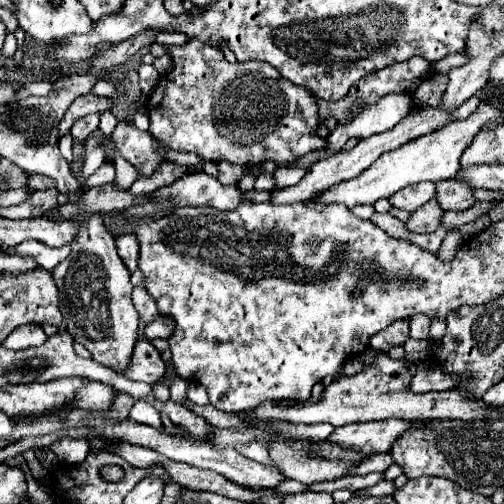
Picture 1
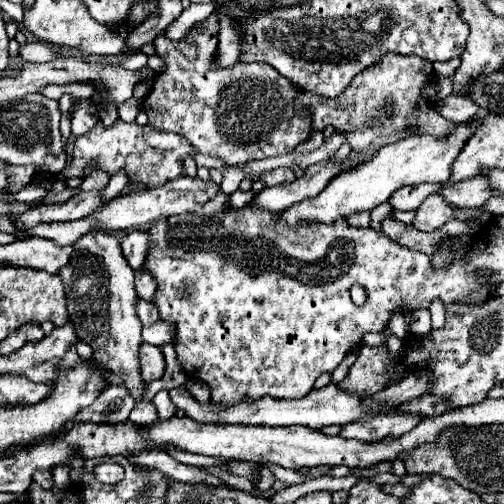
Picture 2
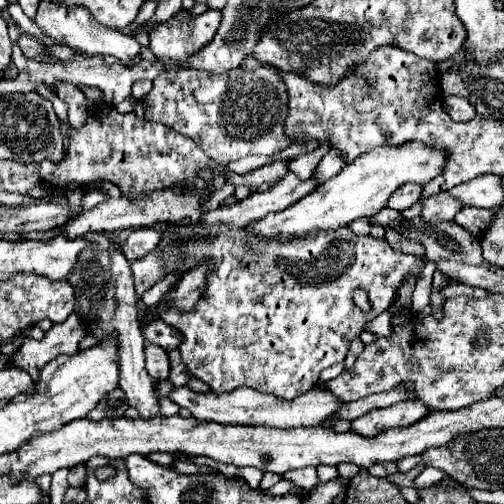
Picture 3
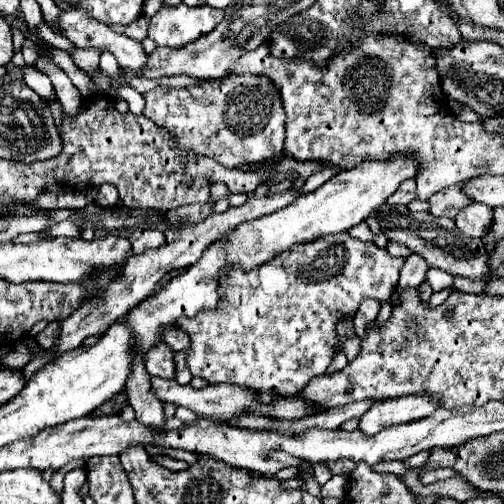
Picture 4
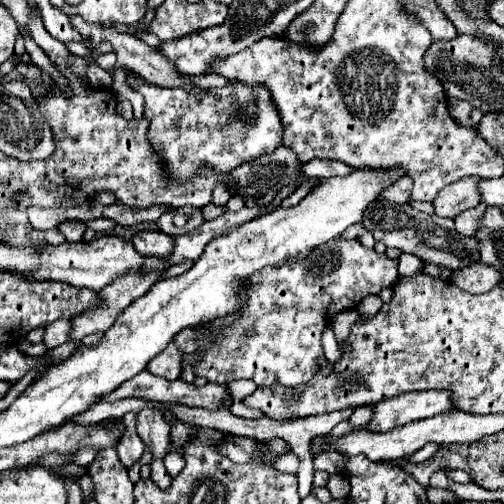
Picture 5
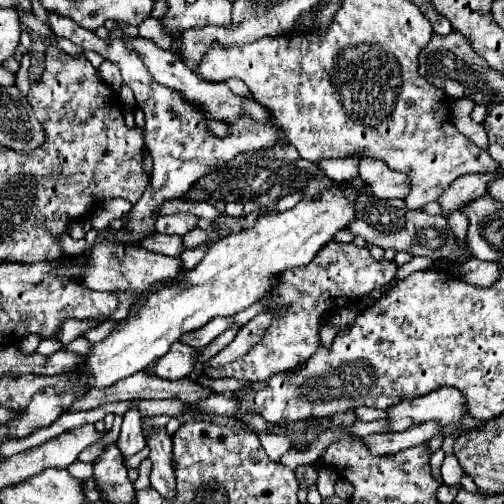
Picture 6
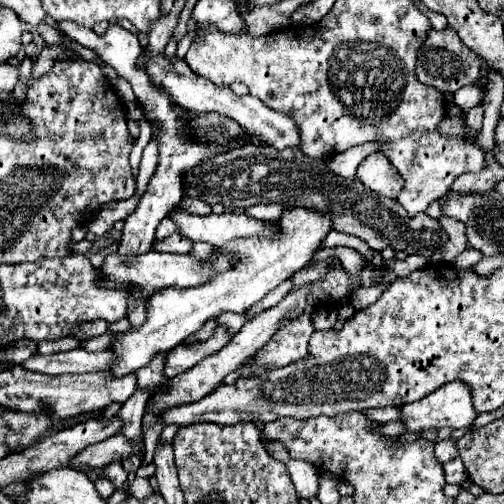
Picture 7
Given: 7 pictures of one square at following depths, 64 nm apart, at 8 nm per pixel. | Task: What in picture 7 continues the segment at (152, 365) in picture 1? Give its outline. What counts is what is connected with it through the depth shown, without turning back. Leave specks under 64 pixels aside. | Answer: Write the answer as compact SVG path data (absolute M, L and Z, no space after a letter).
M220 326L212 334L212 338L208 338L202 344L186 344L186 342L178 344L176 348L172 348L172 352L166 354L166 362L164 362L164 376L166 376L166 380L190 370L192 366L196 366L206 356L216 354L218 350L222 350L230 342L230 338L232 336L228 334L228 330L224 326Z

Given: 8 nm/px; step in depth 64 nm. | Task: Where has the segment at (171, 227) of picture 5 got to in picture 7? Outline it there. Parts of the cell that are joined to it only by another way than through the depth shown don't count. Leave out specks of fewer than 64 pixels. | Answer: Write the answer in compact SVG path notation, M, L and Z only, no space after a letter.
M164 218L160 224L158 224L158 230L155 232L155 238L157 240L162 240L168 236L168 234L173 234L174 232L179 232L179 228L174 224L172 218Z

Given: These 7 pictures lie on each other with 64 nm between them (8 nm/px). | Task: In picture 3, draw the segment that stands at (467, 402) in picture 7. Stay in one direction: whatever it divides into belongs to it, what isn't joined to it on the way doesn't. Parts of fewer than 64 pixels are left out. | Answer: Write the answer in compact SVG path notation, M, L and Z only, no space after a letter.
M408 400L408 402L400 402L400 404L394 404L388 408L380 408L380 410L372 410L368 414L360 416L360 420L352 422L350 432L366 436L366 438L374 438L380 432L386 432L390 428L412 426L414 422L424 418L426 414L428 414L428 408L424 402Z

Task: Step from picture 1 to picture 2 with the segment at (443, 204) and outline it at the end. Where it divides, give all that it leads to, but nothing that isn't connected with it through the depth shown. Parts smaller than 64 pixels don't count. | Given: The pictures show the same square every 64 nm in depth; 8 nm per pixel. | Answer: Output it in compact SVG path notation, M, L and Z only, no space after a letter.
M480 176L472 180L462 180L460 184L442 186L440 194L452 208L478 208L492 196L488 182Z

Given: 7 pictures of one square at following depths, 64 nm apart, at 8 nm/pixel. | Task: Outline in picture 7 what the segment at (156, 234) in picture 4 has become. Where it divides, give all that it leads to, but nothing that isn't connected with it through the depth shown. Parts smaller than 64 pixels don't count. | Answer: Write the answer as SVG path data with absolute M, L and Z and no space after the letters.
M176 232L176 234L170 234L164 240L154 240L152 250L168 252L168 254L188 254L192 250L192 240L186 238L186 236L180 236Z

